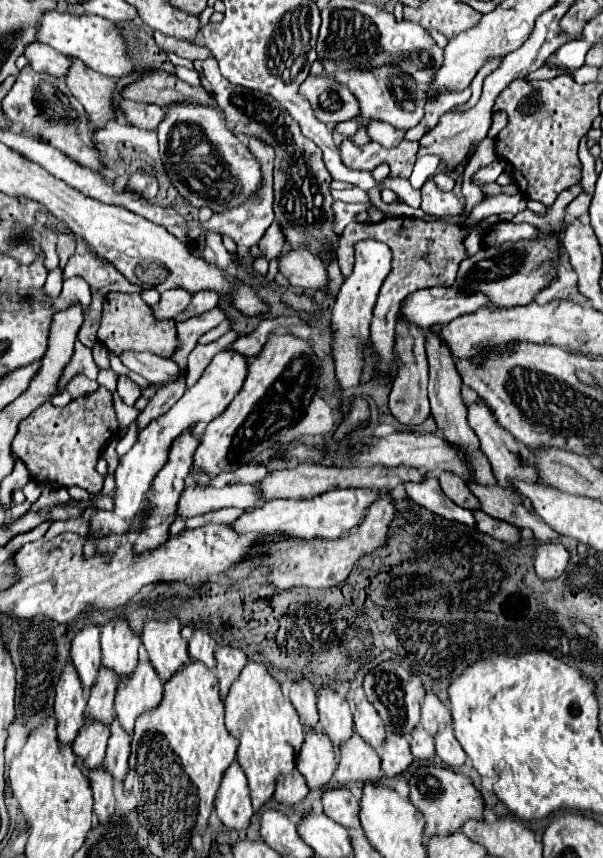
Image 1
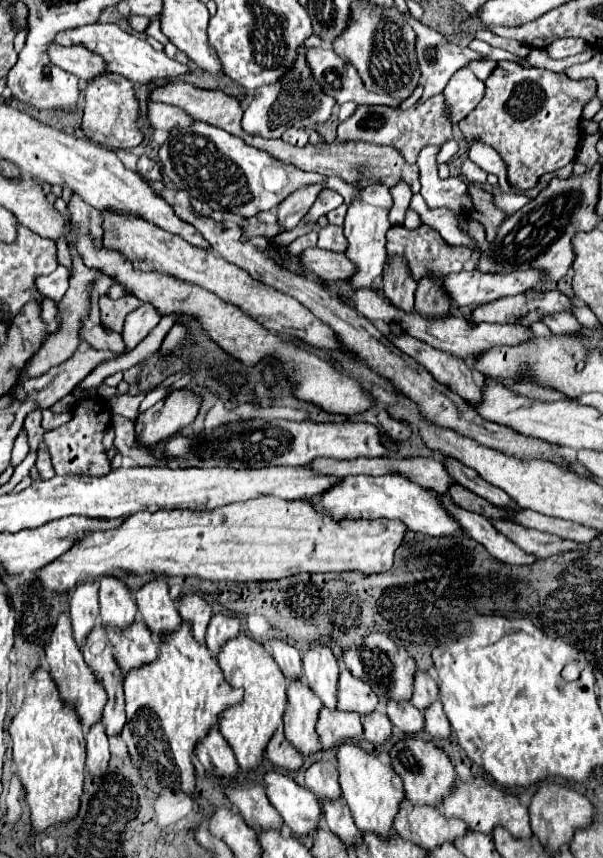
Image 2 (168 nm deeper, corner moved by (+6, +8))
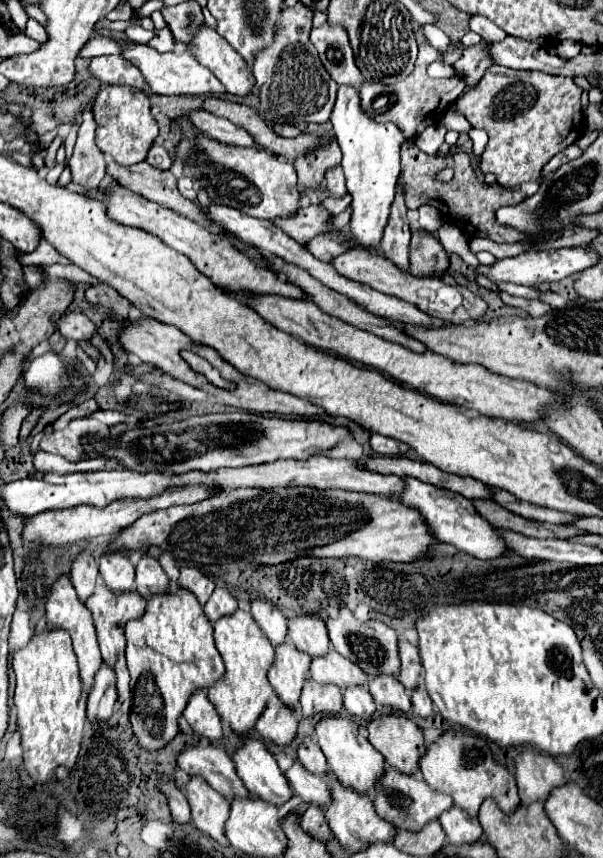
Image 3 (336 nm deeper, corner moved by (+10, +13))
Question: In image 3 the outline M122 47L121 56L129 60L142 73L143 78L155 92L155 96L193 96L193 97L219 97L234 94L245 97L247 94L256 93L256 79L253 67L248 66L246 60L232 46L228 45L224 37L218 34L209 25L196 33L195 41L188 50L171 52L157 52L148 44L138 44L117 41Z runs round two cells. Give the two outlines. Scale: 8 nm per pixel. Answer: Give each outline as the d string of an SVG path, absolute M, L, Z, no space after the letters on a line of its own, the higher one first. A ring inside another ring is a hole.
M206 24L203 30L196 33L188 51L214 73L228 94L245 97L256 93L253 67L248 66L246 60L211 26Z
M117 41L117 45L122 47L121 56L129 60L142 73L143 78L155 92L155 96L193 96L193 97L219 97L228 96L226 87L221 85L220 80L214 76L210 69L202 66L202 63L196 60L195 56L188 50L171 52L157 52L148 44L138 44L125 41Z

